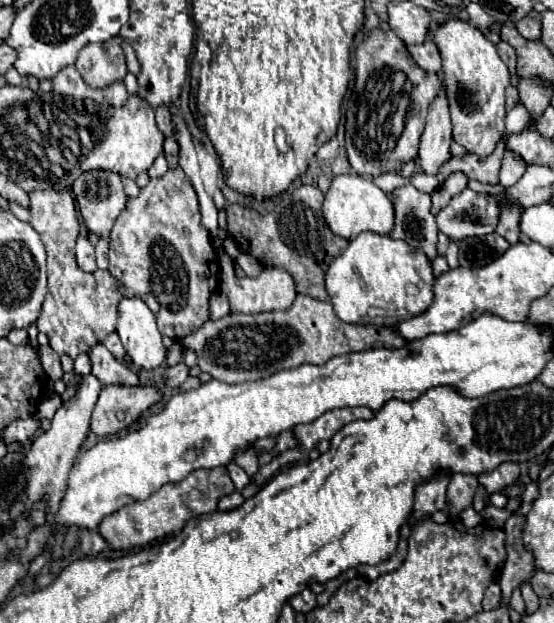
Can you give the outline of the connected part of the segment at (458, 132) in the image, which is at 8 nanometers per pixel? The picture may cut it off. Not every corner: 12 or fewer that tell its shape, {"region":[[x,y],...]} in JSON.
{"region":[[477,26],[429,28],[453,138],[489,156],[509,70]]}

